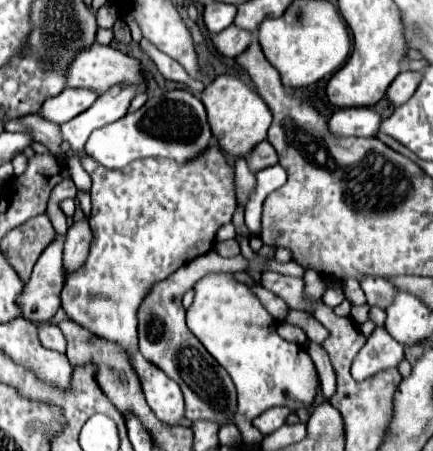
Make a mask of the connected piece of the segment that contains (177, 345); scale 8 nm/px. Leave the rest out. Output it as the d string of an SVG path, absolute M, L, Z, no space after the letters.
M207 252L193 262L185 264L169 278L153 284L149 294L143 298L137 318L139 318L139 350L141 354L159 366L169 378L173 378L183 396L185 396L185 414L191 422L209 420L217 424L233 424L233 416L237 412L237 394L235 384L227 370L223 370L213 356L203 348L203 344L189 332L185 324L185 308L181 304L183 294L195 286L199 278L211 272L243 272L249 266L249 260L239 254L233 258L223 258L217 252Z

